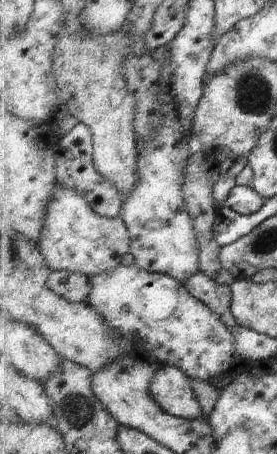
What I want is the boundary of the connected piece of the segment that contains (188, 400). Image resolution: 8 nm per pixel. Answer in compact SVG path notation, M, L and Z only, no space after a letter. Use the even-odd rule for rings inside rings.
M164 365L157 372L153 385L150 385L150 393L169 415L190 420L203 416L190 377L178 367Z

